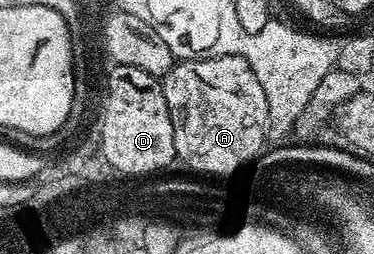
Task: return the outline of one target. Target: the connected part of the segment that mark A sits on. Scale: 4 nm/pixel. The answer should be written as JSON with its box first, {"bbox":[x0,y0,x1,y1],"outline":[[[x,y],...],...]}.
{"bbox":[161,56,269,173],"outline":[[[216,56],[215,58],[194,58],[174,63],[173,69],[161,80],[163,98],[167,98],[167,110],[171,114],[175,147],[180,148],[182,157],[191,166],[191,173],[198,168],[214,172],[228,172],[234,169],[240,173],[248,160],[256,161],[266,147],[269,127],[267,94],[259,86],[259,78],[251,66],[238,56]]]}

